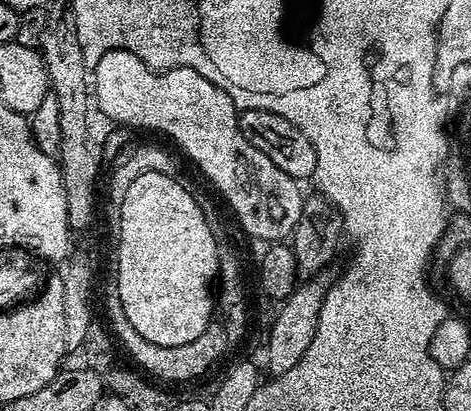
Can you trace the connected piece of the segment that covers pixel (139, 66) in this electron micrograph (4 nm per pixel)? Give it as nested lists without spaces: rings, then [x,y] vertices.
[[[111,48],[93,65],[93,91],[101,110],[116,125],[152,128],[168,136],[203,171],[212,189],[219,184],[219,176],[237,176],[237,162],[265,162],[241,131],[239,109],[232,96],[197,70],[168,68],[158,72],[137,54]]]

